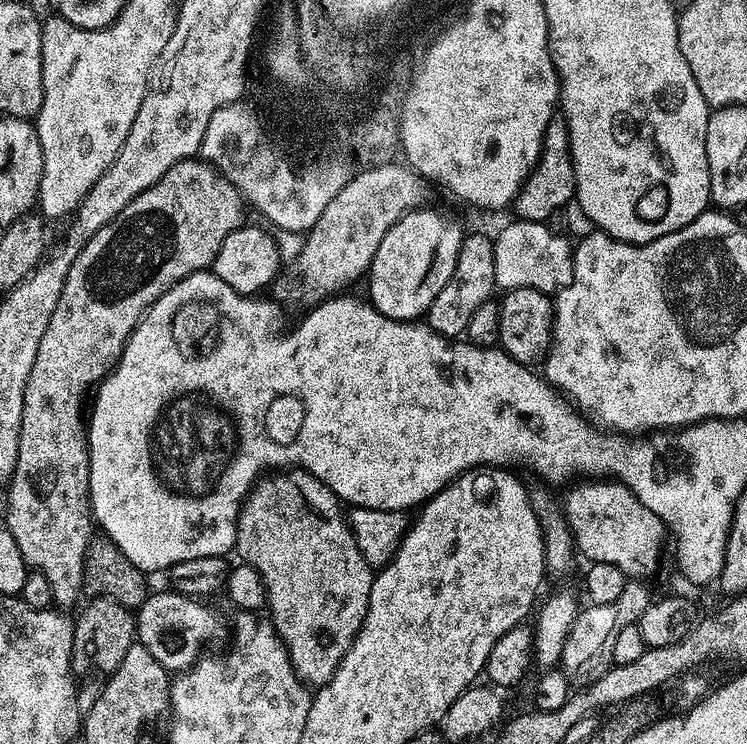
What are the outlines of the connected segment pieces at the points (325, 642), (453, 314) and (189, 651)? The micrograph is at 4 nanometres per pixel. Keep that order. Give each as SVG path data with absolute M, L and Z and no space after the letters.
M291 470L282 476L272 476L269 480L264 480L255 485L249 491L240 505L240 517L236 519L236 543L234 545L235 555L240 555L239 559L243 563L250 565L257 574L260 575L260 583L264 586L264 595L266 597L266 612L269 612L270 623L280 635L280 640L286 646L290 662L294 666L296 676L305 685L323 686L331 680L336 673L336 667L342 662L344 655L350 650L354 638L359 634L362 622L366 618L366 610L370 602L370 590L374 579L374 569L368 565L366 558L362 558L362 550L358 550L356 539L352 533L351 527L346 519L345 513L340 513L342 509L341 501L318 478L314 478L309 472L303 470Z
M469 231L458 250L458 262L454 262L454 274L450 274L450 282L442 286L442 294L438 294L438 298L434 298L434 302L428 308L426 323L439 336L463 337L468 331L470 318L474 318L474 310L478 310L478 306L482 306L487 300L493 299L496 291L493 237Z
M171 590L164 592L153 591L146 599L140 603L140 607L135 609L136 617L136 640L158 658L158 662L170 674L179 674L188 671L201 659L204 647L216 636L216 616L207 608L207 603L191 596L183 596Z

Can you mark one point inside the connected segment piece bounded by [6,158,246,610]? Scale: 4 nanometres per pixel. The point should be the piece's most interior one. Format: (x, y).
(177, 227)

